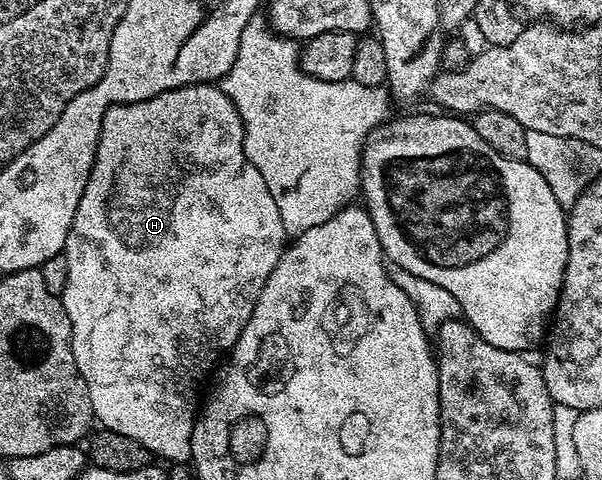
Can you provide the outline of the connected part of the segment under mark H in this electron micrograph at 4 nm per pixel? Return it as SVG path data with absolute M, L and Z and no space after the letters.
M221 85L181 86L160 92L143 102L110 106L100 128L92 172L88 176L84 196L80 196L66 241L64 253L68 260L68 284L60 296L72 324L74 363L86 377L95 419L105 429L120 432L120 436L129 436L131 440L136 440L136 444L144 444L151 455L158 457L159 454L170 462L178 462L174 464L189 463L190 437L200 413L198 389L206 373L213 368L214 361L233 350L236 340L240 340L240 332L244 332L244 324L248 324L248 316L252 316L252 308L256 308L256 300L287 245L288 235L284 220L280 220L280 208L276 208L276 200L272 200L272 192L268 192L264 176L260 176L260 172L256 172L253 164L246 159L242 147L242 118Z

